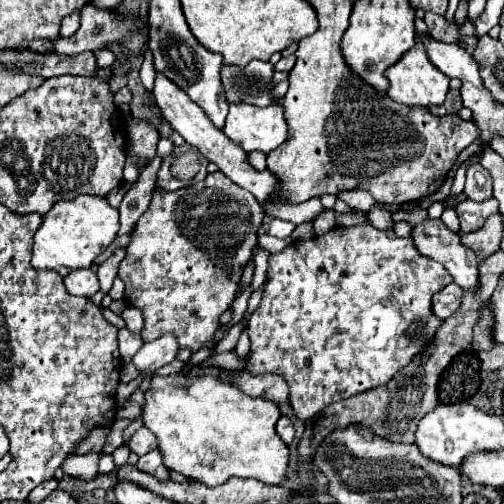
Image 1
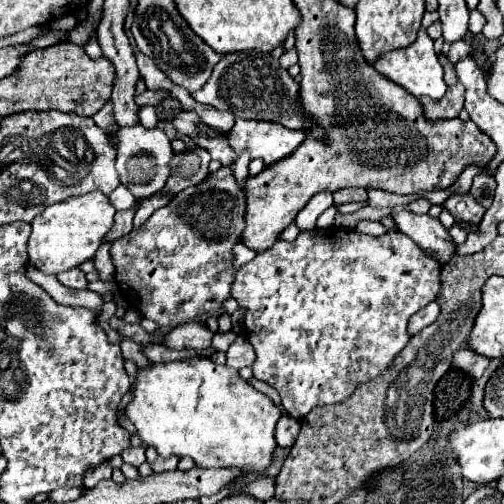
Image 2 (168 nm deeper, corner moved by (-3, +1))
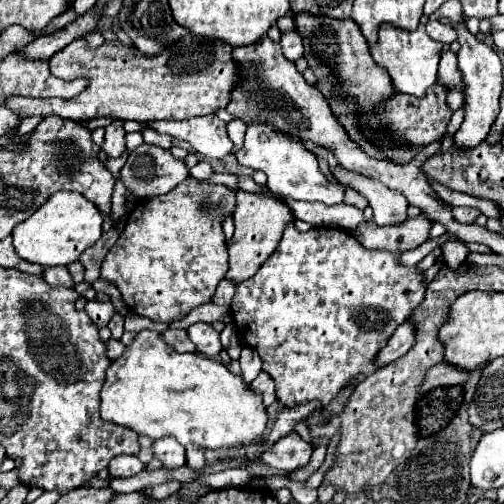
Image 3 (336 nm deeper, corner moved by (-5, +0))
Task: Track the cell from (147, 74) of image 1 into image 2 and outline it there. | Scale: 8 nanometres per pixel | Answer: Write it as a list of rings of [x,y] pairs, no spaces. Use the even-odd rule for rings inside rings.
[[[143,106],[139,112],[139,123],[145,128],[154,128],[157,126],[158,117],[156,109],[152,106]]]

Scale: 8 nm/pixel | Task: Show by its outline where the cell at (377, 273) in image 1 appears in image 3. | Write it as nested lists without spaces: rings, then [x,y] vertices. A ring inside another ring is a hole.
[[[289,223],[275,253],[251,279],[237,285],[231,313],[237,333],[245,345],[259,353],[263,371],[273,377],[277,399],[285,407],[313,399],[329,405],[339,389],[375,373],[375,353],[379,353],[391,333],[409,319],[415,305],[423,301],[425,287],[421,279],[423,275],[417,273],[415,267],[397,265],[395,253],[363,249],[355,237],[343,229],[311,227],[307,233],[301,233]]]

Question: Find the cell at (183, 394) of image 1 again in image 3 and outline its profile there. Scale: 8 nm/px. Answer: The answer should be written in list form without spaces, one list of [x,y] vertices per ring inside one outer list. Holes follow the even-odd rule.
[[[143,329],[135,335],[123,355],[105,371],[105,383],[101,387],[101,417],[107,423],[129,427],[139,435],[151,439],[175,437],[181,445],[197,443],[203,451],[227,451],[239,443],[253,443],[265,435],[267,411],[261,395],[247,389],[241,377],[235,377],[223,363],[207,359],[199,353],[179,353],[161,339],[157,331]]]

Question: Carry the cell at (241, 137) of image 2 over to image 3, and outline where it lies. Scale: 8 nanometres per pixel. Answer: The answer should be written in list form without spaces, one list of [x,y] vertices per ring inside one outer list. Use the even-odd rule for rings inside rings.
[[[251,125],[245,133],[245,145],[237,153],[237,161],[243,167],[251,167],[257,171],[263,171],[267,175],[267,187],[277,193],[285,195],[297,201],[309,201],[309,203],[325,203],[325,205],[337,205],[345,197],[343,185],[331,185],[329,179],[321,173],[317,159],[311,151],[303,147],[301,141],[275,133],[271,125]]]

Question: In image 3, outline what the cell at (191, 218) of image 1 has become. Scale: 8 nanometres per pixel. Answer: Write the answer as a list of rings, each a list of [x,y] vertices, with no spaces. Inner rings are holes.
[[[187,179],[163,197],[139,199],[127,225],[103,261],[101,281],[113,283],[127,307],[151,321],[177,321],[191,309],[209,303],[217,283],[227,273],[227,245],[221,229],[223,215],[233,213],[235,191]]]

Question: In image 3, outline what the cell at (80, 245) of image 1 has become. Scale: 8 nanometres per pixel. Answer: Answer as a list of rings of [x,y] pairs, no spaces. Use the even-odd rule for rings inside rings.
[[[57,191],[31,217],[15,225],[11,237],[17,255],[29,263],[37,263],[43,267],[69,265],[77,261],[79,255],[101,237],[101,225],[101,213],[81,193]]]

